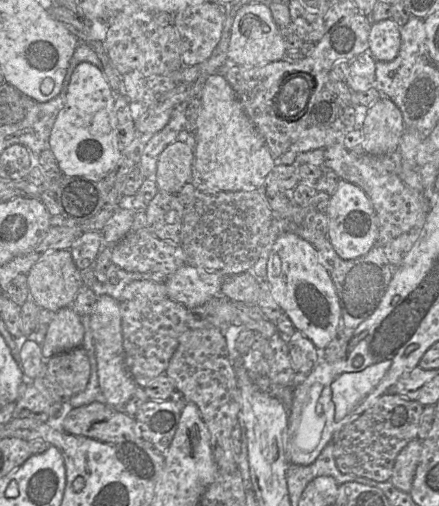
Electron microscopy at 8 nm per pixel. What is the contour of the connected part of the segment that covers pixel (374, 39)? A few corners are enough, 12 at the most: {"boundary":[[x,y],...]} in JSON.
{"boundary":[[391,18],[373,22],[369,49],[376,61],[393,61],[400,27]]}

